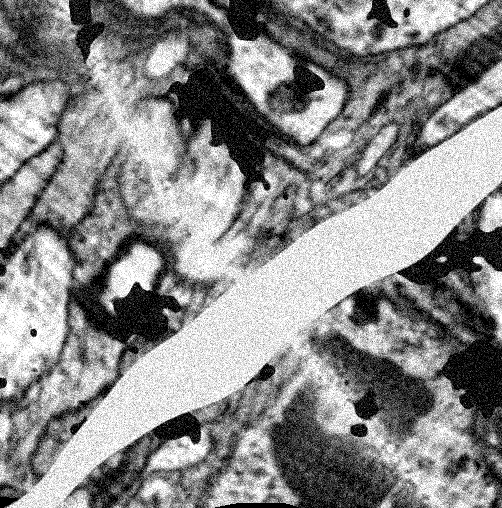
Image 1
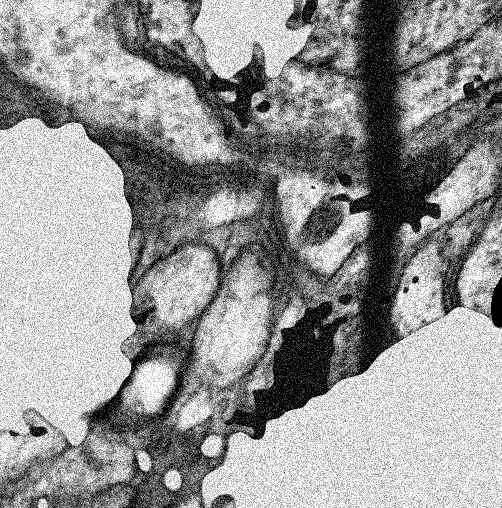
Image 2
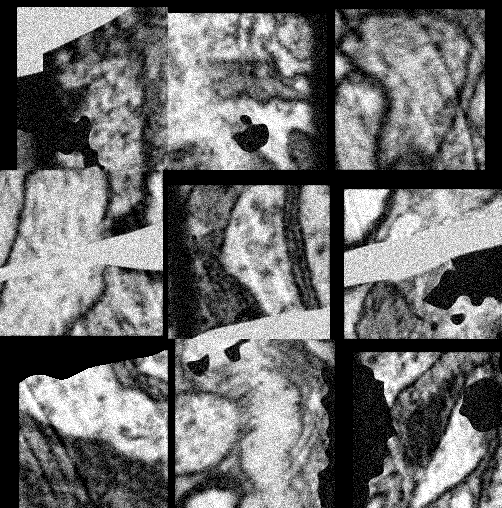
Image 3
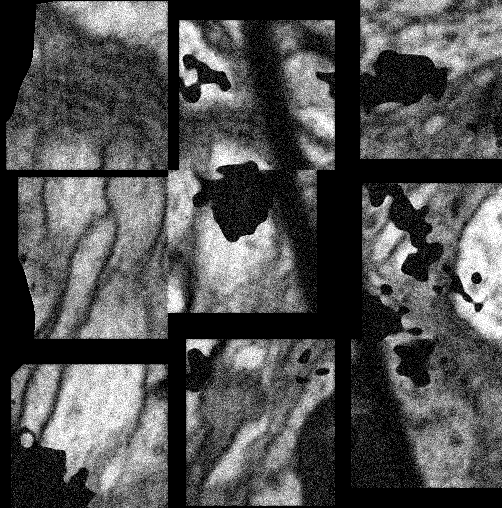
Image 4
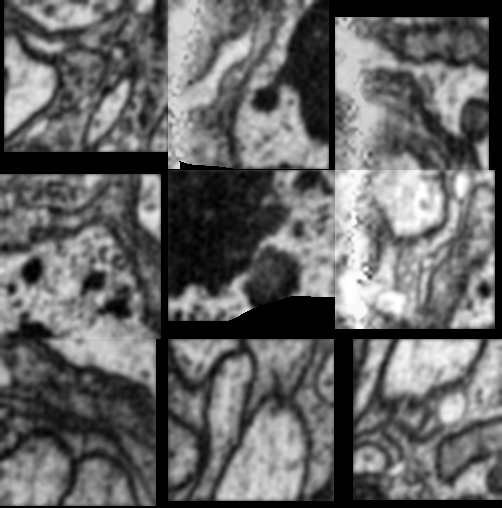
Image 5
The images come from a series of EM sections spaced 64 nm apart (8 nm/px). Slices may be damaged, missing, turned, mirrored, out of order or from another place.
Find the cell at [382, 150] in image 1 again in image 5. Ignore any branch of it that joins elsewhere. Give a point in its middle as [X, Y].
[110, 109]

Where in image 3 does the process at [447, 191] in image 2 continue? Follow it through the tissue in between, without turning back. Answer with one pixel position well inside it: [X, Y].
[467, 439]

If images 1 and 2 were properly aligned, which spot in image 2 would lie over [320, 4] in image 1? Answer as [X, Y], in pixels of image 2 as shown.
[348, 130]

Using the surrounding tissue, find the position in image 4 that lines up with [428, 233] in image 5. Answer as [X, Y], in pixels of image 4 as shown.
[251, 270]

